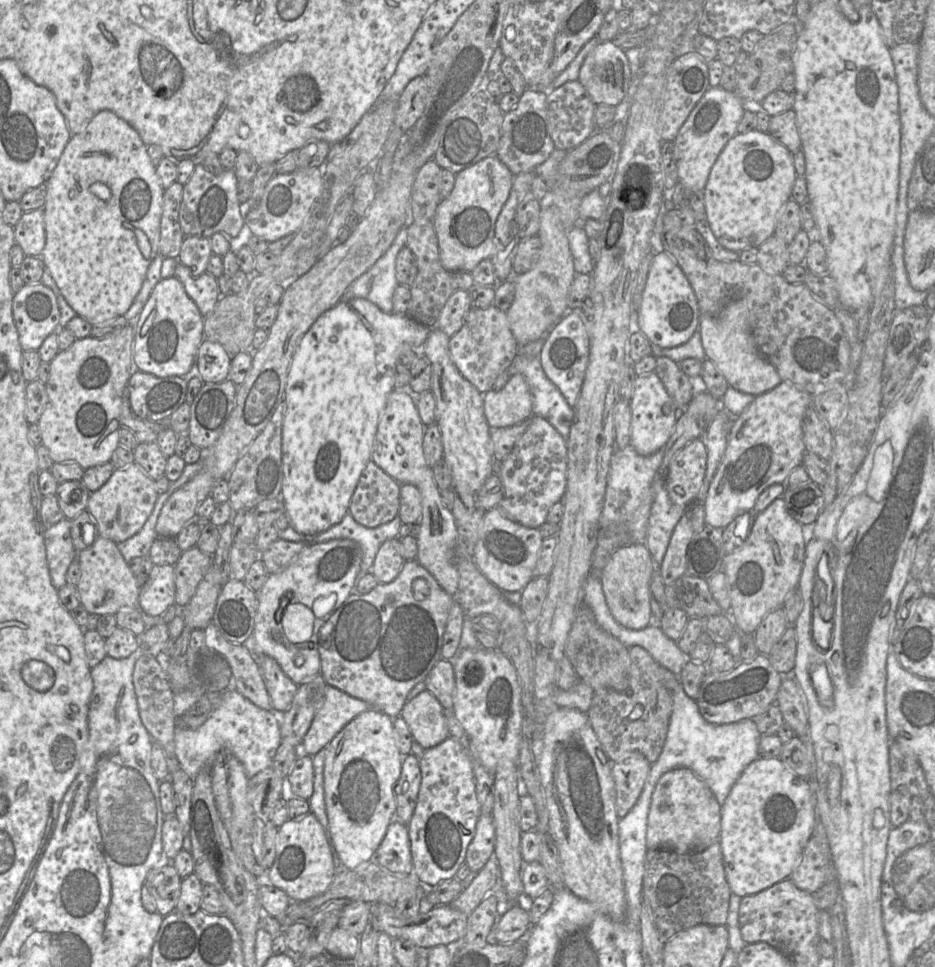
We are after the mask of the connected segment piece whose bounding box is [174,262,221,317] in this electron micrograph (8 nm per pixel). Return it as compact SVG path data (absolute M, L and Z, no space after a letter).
M180 262L177 264L174 277L182 282L186 293L194 301L202 316L205 317L212 312L221 297L217 278L208 272L192 276L189 268Z

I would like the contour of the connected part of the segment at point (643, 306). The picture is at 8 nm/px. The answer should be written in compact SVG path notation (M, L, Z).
M665 250L655 255L648 272L638 309L638 329L652 344L671 348L679 346L698 329L700 311L696 295L675 259Z

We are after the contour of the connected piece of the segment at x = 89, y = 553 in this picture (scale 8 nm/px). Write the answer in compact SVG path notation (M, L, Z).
M99 536L87 549L78 552L77 561L80 566L80 579L77 592L80 606L90 614L116 614L121 609L137 609L141 612L143 622L147 627L164 623L161 616L149 616L142 612L139 606L140 583L131 572L128 563L114 541Z

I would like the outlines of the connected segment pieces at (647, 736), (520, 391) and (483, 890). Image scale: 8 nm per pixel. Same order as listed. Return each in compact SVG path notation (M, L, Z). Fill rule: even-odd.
M631 646L628 651L631 663L627 689L595 692L587 715L611 762L620 762L628 753L639 752L654 764L667 736L674 693L676 686L680 685L679 676L660 665L641 646Z
M521 374L511 375L501 390L486 392L483 402L484 414L491 428L510 427L534 415L532 394Z
M492 856L478 872L472 883L463 889L450 905L462 913L469 915L488 894L491 894L491 890L497 884L498 876L498 860L495 856Z

